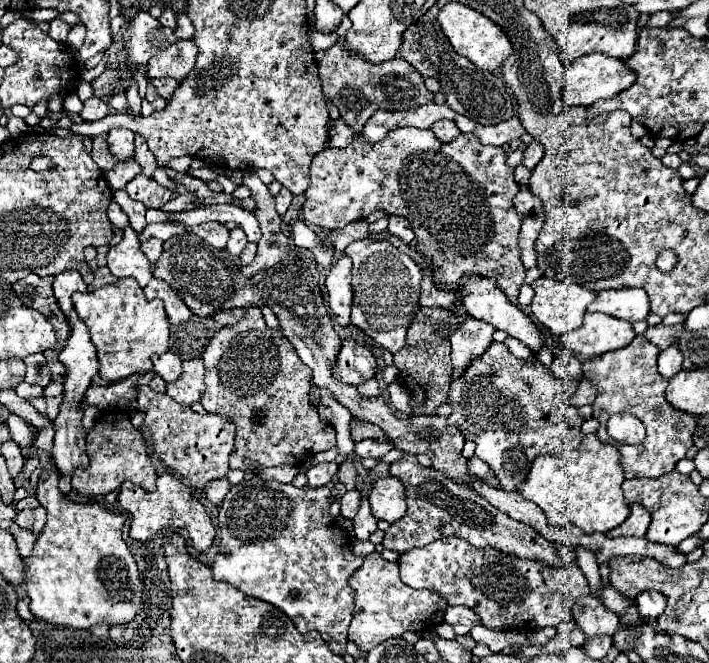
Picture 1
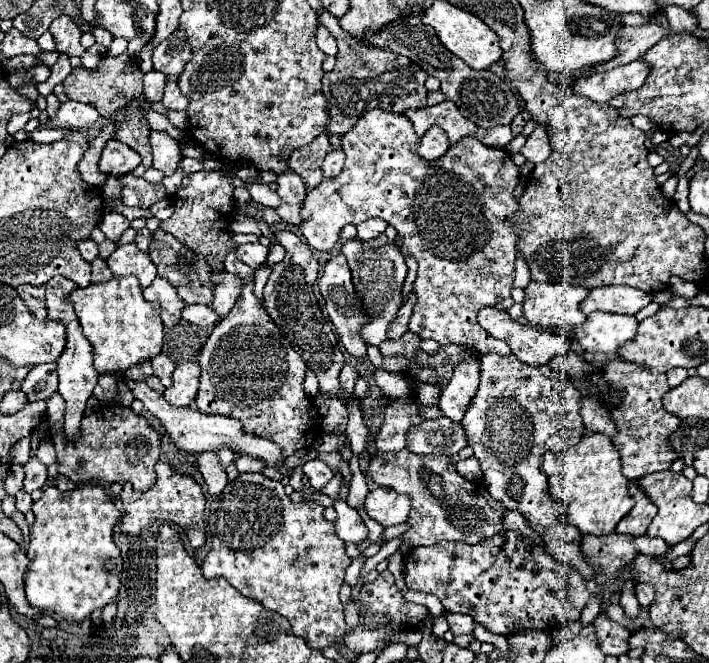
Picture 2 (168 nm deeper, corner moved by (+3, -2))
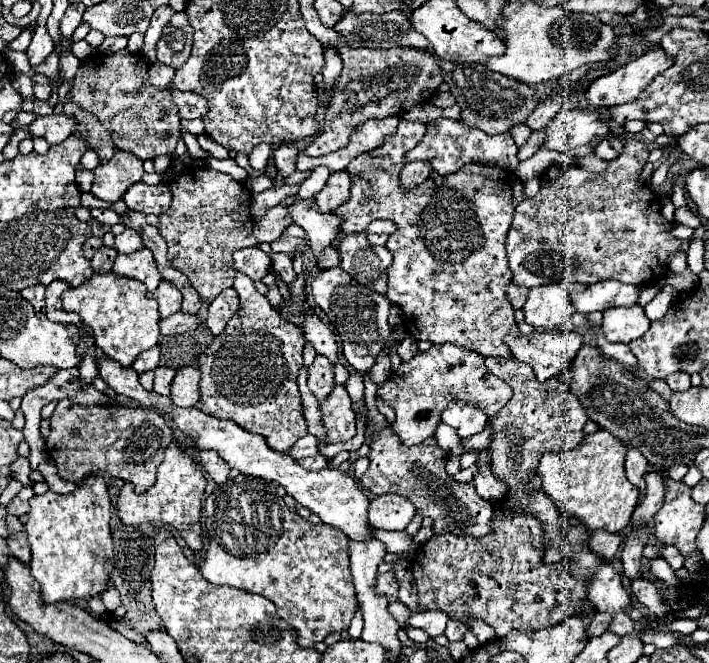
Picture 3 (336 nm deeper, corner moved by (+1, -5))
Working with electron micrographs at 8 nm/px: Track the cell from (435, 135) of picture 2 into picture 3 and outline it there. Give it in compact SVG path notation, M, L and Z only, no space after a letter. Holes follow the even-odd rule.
M407 163L401 169L399 183L405 191L413 191L417 185L427 181L429 177L431 177L431 167L427 167L427 163Z

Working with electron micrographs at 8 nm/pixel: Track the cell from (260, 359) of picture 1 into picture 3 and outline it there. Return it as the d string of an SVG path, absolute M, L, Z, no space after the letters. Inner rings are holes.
M235 275L235 291L241 299L239 311L229 319L225 331L213 339L209 349L199 357L201 371L201 411L217 419L231 419L249 433L263 435L267 445L275 451L287 451L291 445L307 435L307 423L301 411L301 395L297 387L297 375L303 367L303 345L305 337L299 327L285 321L263 297L247 275Z

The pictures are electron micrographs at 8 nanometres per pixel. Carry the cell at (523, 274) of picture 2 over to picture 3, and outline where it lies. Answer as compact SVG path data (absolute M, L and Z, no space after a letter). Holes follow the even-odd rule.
M511 283L509 287L507 287L507 299L511 301L511 305L513 305L513 309L523 309L523 305L525 305L525 301L527 301L527 289L525 287L519 287L519 285L515 285L515 283Z

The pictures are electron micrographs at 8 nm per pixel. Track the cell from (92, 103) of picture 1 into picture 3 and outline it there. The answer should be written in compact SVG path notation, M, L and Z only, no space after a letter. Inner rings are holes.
M45 115L45 117L37 117L29 127L31 139L45 139L49 145L57 145L63 143L71 133L75 133L75 119L71 119L71 115Z

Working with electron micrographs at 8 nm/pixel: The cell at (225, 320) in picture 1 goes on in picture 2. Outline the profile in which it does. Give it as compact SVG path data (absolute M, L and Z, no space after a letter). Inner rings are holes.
M193 304L193 306L185 306L183 314L181 314L187 322L199 324L199 326L215 326L221 322L221 316L215 314L215 310L211 306L205 304Z

